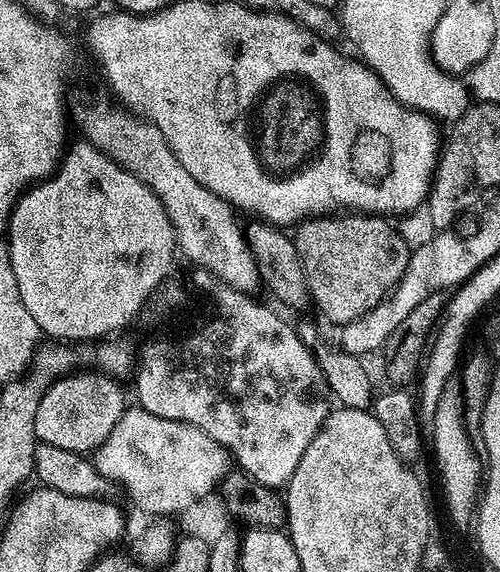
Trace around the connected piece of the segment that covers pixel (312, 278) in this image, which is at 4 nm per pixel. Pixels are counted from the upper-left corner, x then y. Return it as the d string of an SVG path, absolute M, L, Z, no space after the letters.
M373 214L311 216L293 229L296 254L303 266L309 299L334 326L360 318L386 299L410 261L411 247L389 219Z

